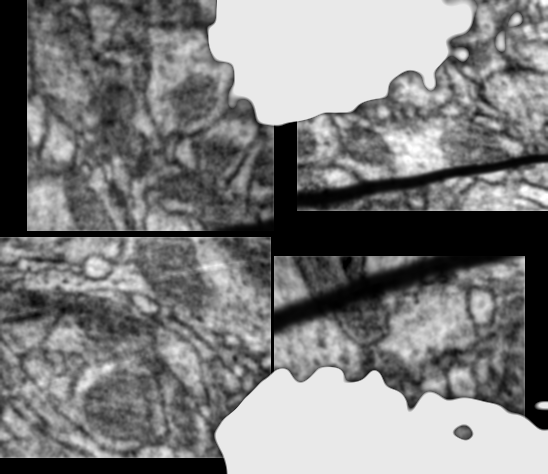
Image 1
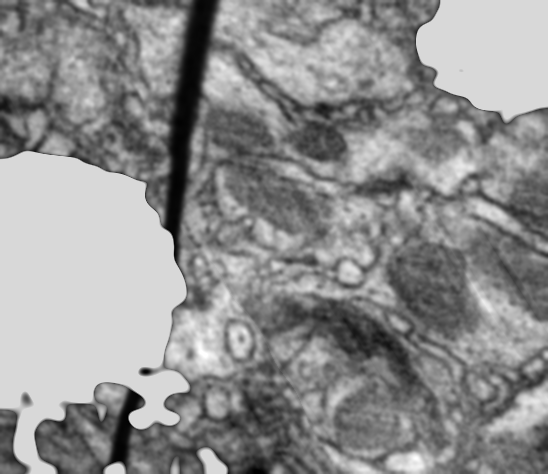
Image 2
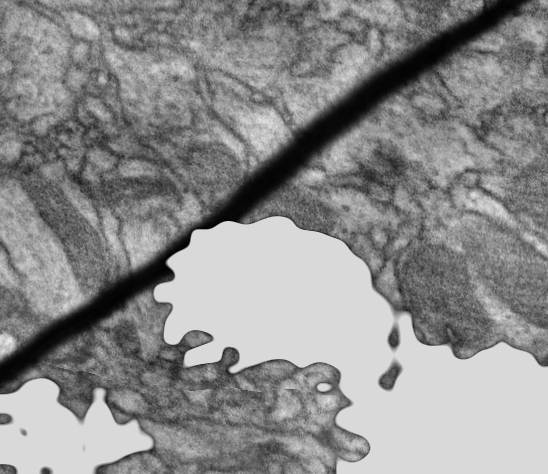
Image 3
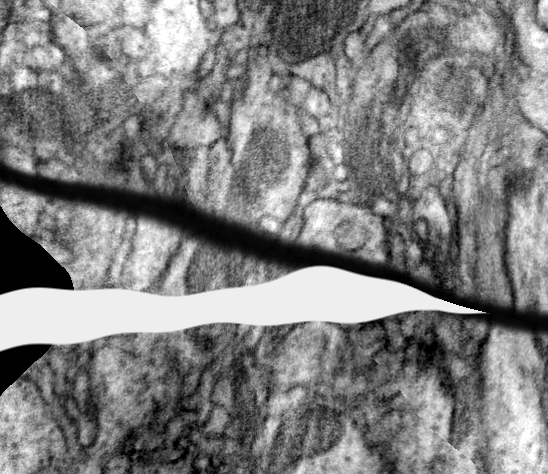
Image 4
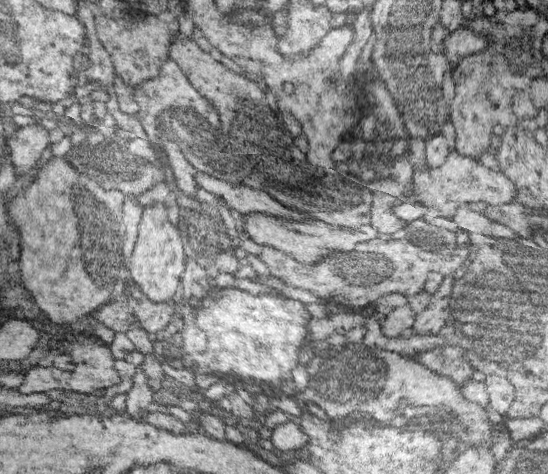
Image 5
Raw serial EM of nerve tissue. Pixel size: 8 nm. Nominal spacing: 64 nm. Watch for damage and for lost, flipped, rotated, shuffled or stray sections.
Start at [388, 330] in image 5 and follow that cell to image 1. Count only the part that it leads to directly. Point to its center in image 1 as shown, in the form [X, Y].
[96, 267]

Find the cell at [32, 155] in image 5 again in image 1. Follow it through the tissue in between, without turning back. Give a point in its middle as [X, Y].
[62, 145]

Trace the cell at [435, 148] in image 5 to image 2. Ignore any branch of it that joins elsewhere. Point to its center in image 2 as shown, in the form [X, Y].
[443, 106]

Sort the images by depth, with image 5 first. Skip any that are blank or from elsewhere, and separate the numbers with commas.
5, 4, 3, 2, 1

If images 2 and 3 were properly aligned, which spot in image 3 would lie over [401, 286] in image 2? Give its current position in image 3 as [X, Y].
[410, 294]

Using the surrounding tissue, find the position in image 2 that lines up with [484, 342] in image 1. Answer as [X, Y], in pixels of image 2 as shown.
[242, 373]

